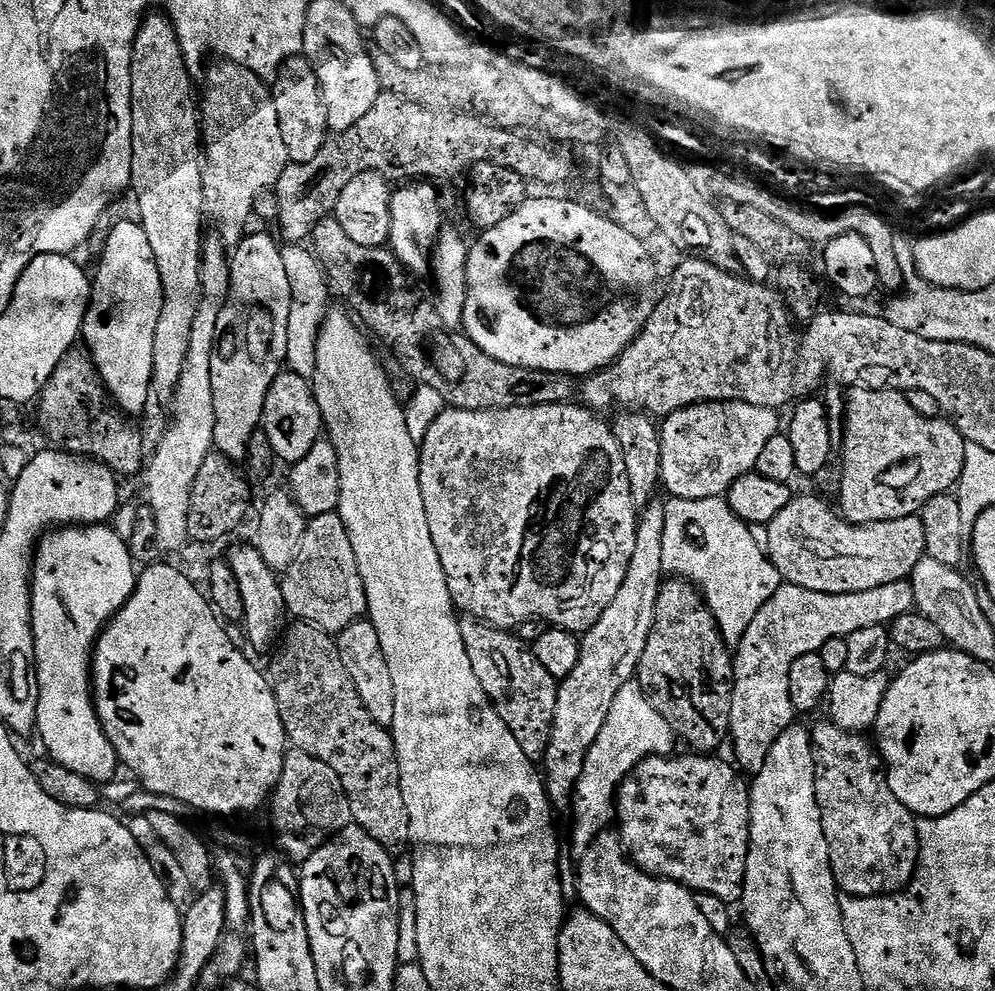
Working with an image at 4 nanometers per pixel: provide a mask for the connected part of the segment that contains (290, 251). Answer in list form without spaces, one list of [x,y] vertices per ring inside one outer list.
[[[288,244],[282,251],[282,262],[286,265],[286,278],[290,278],[290,330],[288,331],[287,367],[299,376],[309,378],[316,375],[320,332],[324,329],[324,319],[328,317],[328,292],[330,281],[324,265],[316,257],[311,247]]]

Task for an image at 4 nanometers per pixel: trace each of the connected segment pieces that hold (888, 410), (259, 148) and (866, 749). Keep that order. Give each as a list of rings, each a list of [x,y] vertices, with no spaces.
[[[853,387],[846,396],[847,424],[838,508],[851,524],[920,514],[936,495],[951,493],[959,485],[966,462],[964,435],[947,419],[922,415],[905,393]]]
[[[221,59],[208,72],[208,93],[202,96],[202,155],[204,157],[204,210],[209,221],[217,220],[220,228],[228,232],[232,242],[245,235],[244,223],[256,208],[256,199],[267,188],[281,183],[284,171],[289,166],[286,138],[282,136],[280,115],[271,87],[260,81],[256,72],[251,72],[240,62]]]
[[[833,722],[820,724],[817,728],[813,727],[811,734],[812,745],[816,751],[816,793],[822,810],[822,826],[826,830],[826,842],[830,846],[830,860],[834,870],[836,887],[840,889],[841,893],[848,896],[890,896],[893,892],[905,891],[908,885],[912,883],[912,877],[916,874],[917,866],[920,865],[920,830],[917,817],[913,816],[912,811],[906,806],[902,806],[902,802],[898,802],[894,790],[890,790],[884,757],[880,755],[877,745],[871,739],[868,741],[867,735],[859,732],[847,732]]]

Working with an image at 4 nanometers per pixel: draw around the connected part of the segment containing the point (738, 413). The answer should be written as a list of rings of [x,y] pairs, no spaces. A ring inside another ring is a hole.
[[[710,400],[670,414],[660,428],[663,487],[677,500],[723,497],[738,478],[755,469],[766,442],[781,431],[777,409],[737,400]]]

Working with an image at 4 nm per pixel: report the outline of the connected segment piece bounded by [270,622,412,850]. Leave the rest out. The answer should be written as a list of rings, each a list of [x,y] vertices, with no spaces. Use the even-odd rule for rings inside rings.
[[[294,624],[285,631],[270,671],[272,691],[276,693],[278,710],[291,747],[326,762],[326,766],[342,778],[342,786],[350,798],[353,821],[367,830],[383,848],[397,850],[412,840],[412,819],[402,790],[396,744],[392,741],[391,731],[370,718],[370,710],[366,710],[354,686],[354,678],[350,678],[346,670],[336,636],[316,624]]]

